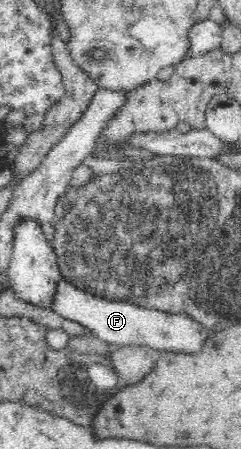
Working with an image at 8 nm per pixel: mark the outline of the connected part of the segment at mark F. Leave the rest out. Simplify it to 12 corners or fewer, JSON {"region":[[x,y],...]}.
{"region":[[57,280],[50,308],[117,346],[199,352],[188,316],[105,300]]}

